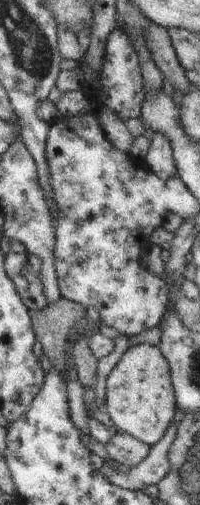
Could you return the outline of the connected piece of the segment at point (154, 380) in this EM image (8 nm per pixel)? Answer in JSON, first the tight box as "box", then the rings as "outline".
{"box":[104,344,176,447],"outline":[[[139,344],[133,346],[121,356],[121,360],[115,368],[111,370],[111,374],[107,376],[107,389],[105,392],[105,402],[107,406],[104,412],[109,415],[111,422],[116,430],[121,434],[127,434],[135,440],[139,440],[149,447],[153,447],[167,432],[167,428],[171,426],[176,413],[176,398],[170,382],[169,366],[162,356],[162,353],[155,346],[149,344]]]}

